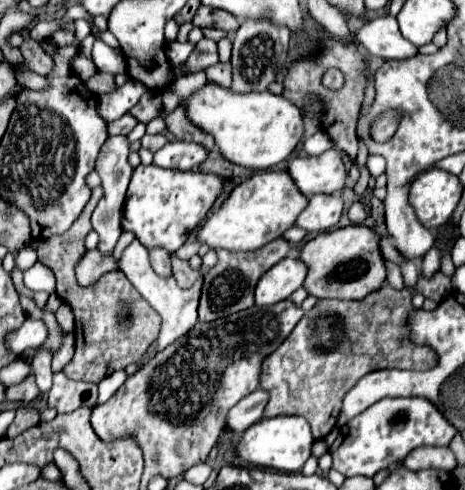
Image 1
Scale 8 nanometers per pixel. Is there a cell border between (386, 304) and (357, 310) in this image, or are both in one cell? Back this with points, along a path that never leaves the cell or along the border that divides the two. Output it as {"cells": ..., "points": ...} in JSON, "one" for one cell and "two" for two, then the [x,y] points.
{"cells":"one","points":[[358,310]]}

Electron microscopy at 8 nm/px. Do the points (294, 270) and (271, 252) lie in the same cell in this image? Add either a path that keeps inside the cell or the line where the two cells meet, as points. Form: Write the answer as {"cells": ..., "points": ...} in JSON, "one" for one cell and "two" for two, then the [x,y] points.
{"cells":"two","points":[[255,304],[255,288],[260,277],[276,265],[276,263],[290,255]]}

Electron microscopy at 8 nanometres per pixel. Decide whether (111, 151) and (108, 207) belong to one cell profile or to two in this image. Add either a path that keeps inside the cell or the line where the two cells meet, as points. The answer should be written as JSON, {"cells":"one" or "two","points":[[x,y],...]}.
{"cells":"one","points":[[110,179]]}

